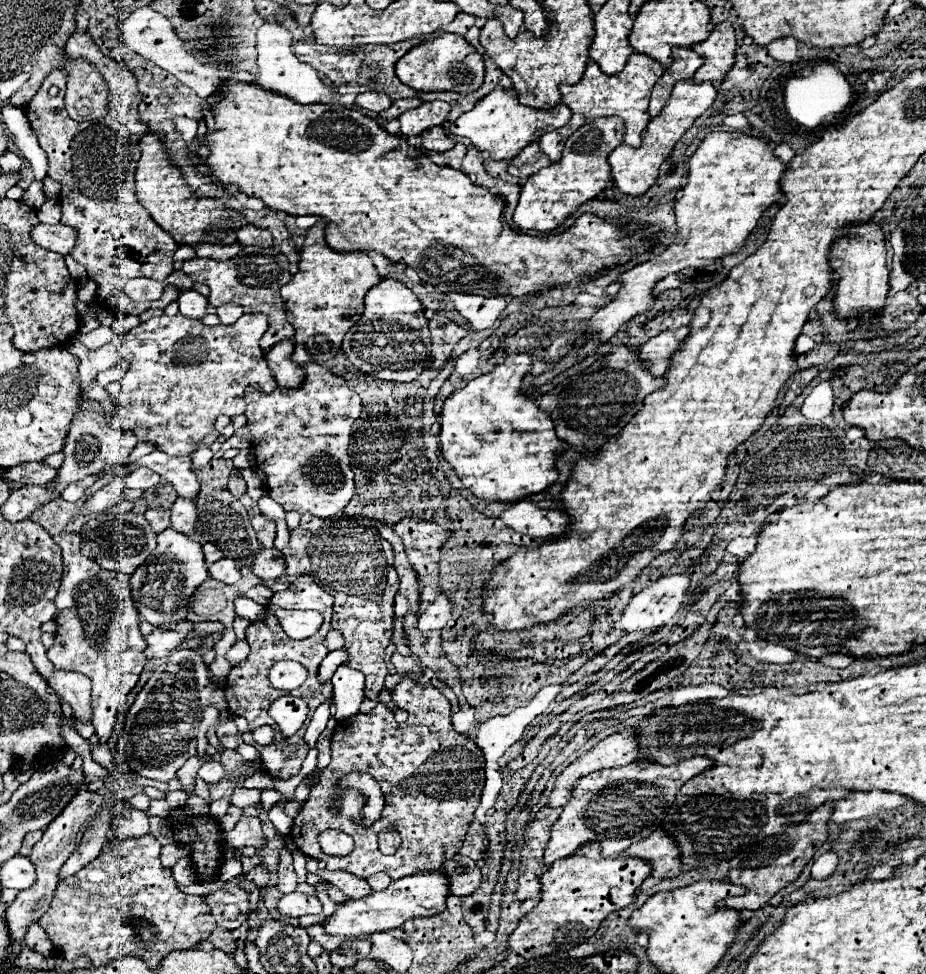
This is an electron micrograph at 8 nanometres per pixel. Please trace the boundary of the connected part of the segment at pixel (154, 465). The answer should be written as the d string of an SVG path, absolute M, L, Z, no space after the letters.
M152 452L136 462L130 462L130 464L124 464L124 466L112 466L112 468L104 468L100 472L102 474L114 474L114 476L124 476L128 472L134 472L136 468L144 466L144 468L150 468L154 472L158 472L160 476L164 476L166 480L172 482L174 490L178 492L178 496L182 498L196 498L198 496L198 480L196 480L196 474L192 472L190 468L192 464L192 456L168 456L164 452Z

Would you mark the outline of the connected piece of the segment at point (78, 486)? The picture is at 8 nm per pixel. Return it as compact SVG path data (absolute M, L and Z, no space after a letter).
M86 476L84 480L78 480L76 484L70 484L68 488L64 488L64 492L60 494L66 502L78 502L82 496L84 496L84 490L92 484L92 482L96 482L98 480L98 476Z

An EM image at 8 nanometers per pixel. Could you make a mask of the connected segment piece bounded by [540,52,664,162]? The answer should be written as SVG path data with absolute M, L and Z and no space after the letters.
M636 52L628 58L628 64L624 66L624 70L614 74L614 76L608 76L596 64L590 64L578 84L562 84L560 86L560 92L566 94L566 106L572 110L572 120L564 128L558 128L558 130L544 134L540 138L540 150L552 162L558 162L562 156L564 138L568 140L574 130L578 130L580 126L584 126L586 122L590 122L598 116L620 116L620 118L624 118L624 124L626 124L624 142L630 146L640 146L642 130L650 122L650 114L648 114L650 92L662 74L664 74L664 66L658 60L654 60L646 54L636 54Z

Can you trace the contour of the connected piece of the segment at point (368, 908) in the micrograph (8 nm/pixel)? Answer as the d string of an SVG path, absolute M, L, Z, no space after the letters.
M432 870L432 872L418 872L400 880L394 880L386 890L372 892L366 898L360 900L348 900L338 906L336 914L330 916L322 926L332 936L342 938L364 938L374 932L386 932L402 926L406 920L412 920L416 916L434 916L444 912L446 898L450 894L448 890L450 880L444 872Z

